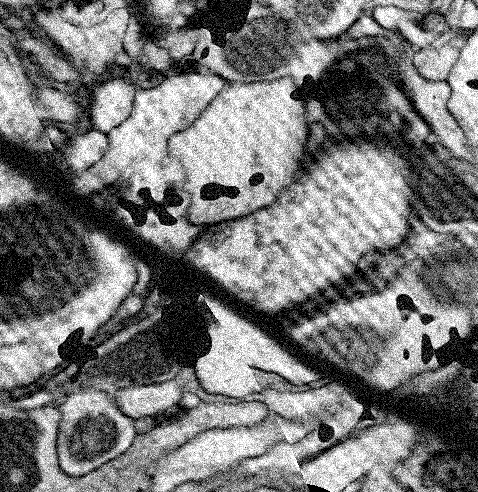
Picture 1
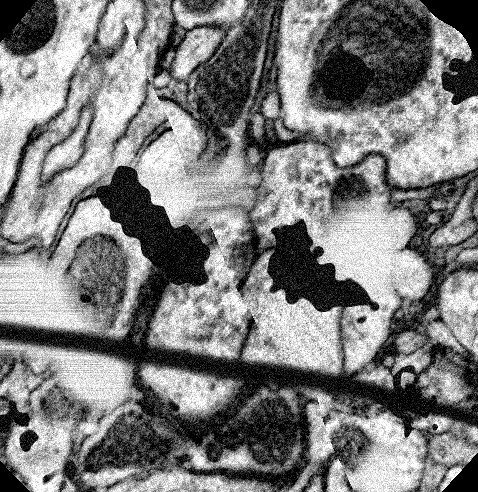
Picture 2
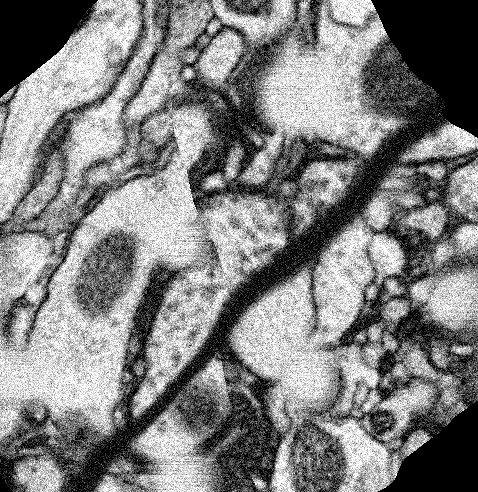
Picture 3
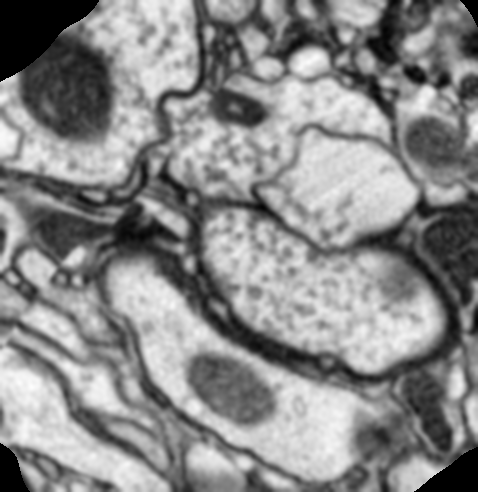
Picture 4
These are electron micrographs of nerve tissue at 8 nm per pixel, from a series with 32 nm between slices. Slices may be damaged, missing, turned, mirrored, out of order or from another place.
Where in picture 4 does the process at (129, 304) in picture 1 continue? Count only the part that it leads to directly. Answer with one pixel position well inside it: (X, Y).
(99, 197)

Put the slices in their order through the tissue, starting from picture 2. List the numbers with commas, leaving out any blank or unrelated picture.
2, 1, 4, 3

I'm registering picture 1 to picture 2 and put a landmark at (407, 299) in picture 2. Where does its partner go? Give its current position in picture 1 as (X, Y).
(130, 89)

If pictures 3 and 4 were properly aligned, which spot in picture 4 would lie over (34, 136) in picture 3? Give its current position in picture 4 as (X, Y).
(93, 446)

